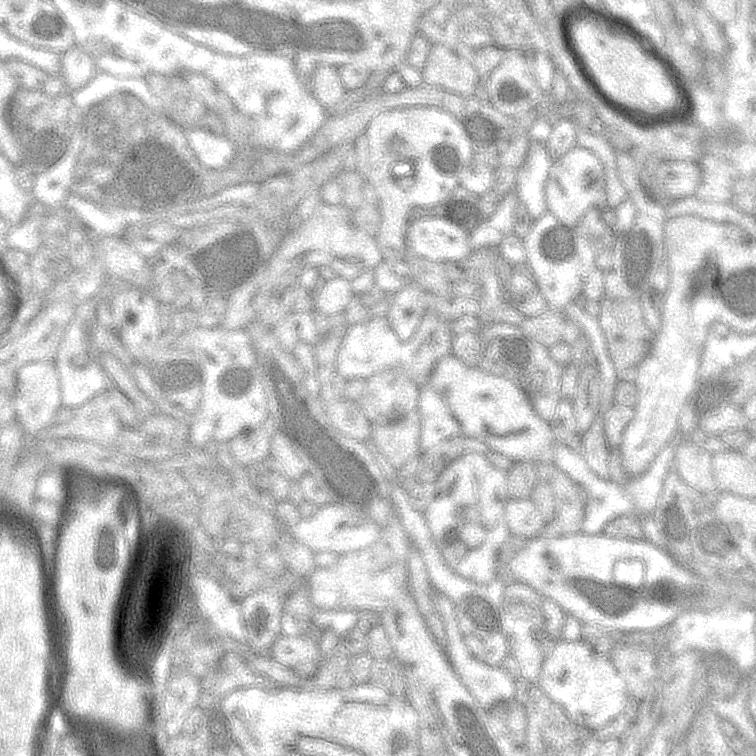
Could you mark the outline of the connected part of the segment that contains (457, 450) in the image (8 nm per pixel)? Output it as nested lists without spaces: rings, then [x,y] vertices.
[[[460,435],[445,439],[429,450],[420,451],[414,478],[419,483],[435,483],[451,462],[468,453],[481,455],[505,474],[516,464],[515,461],[492,450],[482,441]]]

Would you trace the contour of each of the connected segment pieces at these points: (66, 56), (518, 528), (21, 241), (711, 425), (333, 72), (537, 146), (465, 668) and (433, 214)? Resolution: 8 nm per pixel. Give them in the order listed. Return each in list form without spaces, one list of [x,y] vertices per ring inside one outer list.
[[[73,46],[62,54],[60,77],[70,92],[84,87],[98,72],[93,58],[79,47]]]
[[[509,499],[505,518],[511,535],[524,538],[539,536],[546,521],[531,499]]]
[[[31,215],[12,226],[7,233],[9,248],[19,249],[28,255],[37,252],[41,245],[40,231],[45,215]]]
[[[724,406],[704,418],[698,429],[719,437],[728,431],[740,431],[747,428],[747,418],[741,406]]]
[[[317,64],[314,74],[315,83],[311,94],[324,109],[332,108],[347,91],[341,82],[337,68],[327,64]]]
[[[537,118],[528,134],[530,146],[524,163],[517,169],[515,192],[533,221],[546,212],[545,183],[552,165],[546,141],[553,126],[545,118]]]
[[[441,593],[435,594],[435,606],[444,623],[446,631],[445,656],[455,675],[469,690],[476,703],[482,709],[488,709],[496,703],[510,700],[515,693],[515,680],[509,678],[499,667],[489,666],[472,657],[464,644],[464,636],[461,634],[455,618],[455,603]]]
[[[457,185],[443,200],[435,204],[414,206],[408,211],[408,223],[425,219],[444,219],[467,233],[474,232],[486,219],[475,192]]]

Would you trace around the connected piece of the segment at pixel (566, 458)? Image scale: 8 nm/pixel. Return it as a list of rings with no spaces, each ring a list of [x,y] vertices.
[[[676,436],[661,450],[643,474],[629,478],[624,484],[617,484],[609,479],[601,479],[591,470],[578,449],[555,442],[552,446],[552,463],[580,485],[587,495],[582,533],[603,534],[605,525],[622,515],[651,515],[656,507],[667,474],[674,468],[677,442],[678,437]]]

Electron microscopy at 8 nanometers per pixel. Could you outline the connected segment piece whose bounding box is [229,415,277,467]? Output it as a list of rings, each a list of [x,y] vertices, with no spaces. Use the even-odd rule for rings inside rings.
[[[269,415],[257,428],[243,431],[229,441],[231,452],[243,466],[264,461],[270,455],[270,441],[277,431],[277,424]]]

